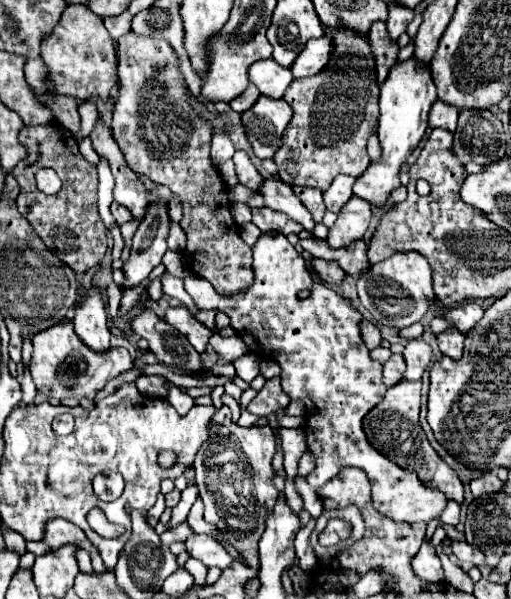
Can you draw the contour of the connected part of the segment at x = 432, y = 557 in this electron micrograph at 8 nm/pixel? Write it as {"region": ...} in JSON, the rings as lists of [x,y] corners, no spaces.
{"region":[[[429,542],[421,544],[419,554],[413,558],[413,570],[421,580],[427,580],[427,582],[443,582],[445,580],[439,556]]]}

